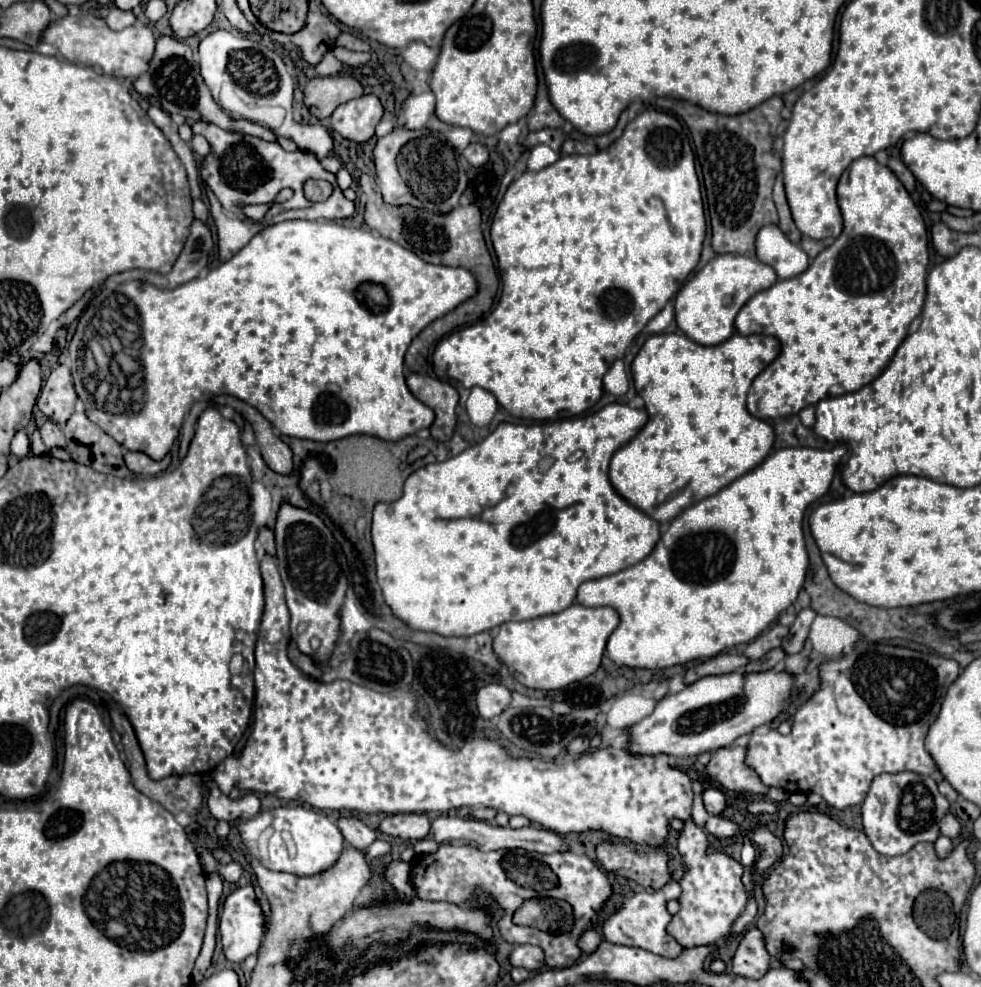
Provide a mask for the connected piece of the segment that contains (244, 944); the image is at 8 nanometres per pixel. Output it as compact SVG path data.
M244 885L244 887L234 889L224 899L222 913L220 913L220 923L218 923L220 939L222 939L222 947L224 947L226 959L240 963L248 955L258 953L260 943L264 939L264 927L266 927L266 917L264 917L264 911L262 911L262 907L260 907L260 903L256 899L254 887L252 885Z

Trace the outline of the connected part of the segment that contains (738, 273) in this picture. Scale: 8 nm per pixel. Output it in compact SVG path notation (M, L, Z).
M716 255L708 265L692 275L674 298L675 321L684 335L690 335L696 343L718 345L732 337L734 319L744 303L762 289L772 287L778 281L774 269L758 259L744 255Z

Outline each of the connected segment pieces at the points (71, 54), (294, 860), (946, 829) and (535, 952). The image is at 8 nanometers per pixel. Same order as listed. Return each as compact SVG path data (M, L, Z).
M66 15L60 23L52 21L50 27L42 35L44 43L54 45L64 59L70 63L88 63L88 65L98 65L104 75L114 75L114 77L140 77L142 73L148 71L150 59L154 57L154 47L156 47L156 37L150 27L146 25L130 25L122 31L112 31L106 27L104 19L98 19L94 15Z
M278 807L258 813L256 819L240 821L238 825L242 841L252 857L260 859L266 869L286 871L294 875L314 875L334 865L344 847L344 837L336 823L324 813L316 813L310 807Z
M946 813L942 823L940 823L940 835L956 839L956 837L960 837L960 833L962 833L962 827L960 827L958 819L952 813Z
M518 945L510 953L510 963L514 967L524 967L528 971L538 971L544 967L544 951L534 945Z

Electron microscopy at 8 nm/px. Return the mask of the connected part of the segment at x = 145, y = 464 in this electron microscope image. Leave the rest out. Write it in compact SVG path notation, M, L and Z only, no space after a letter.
M126 451L124 453L124 463L126 467L136 473L136 475L156 475L164 469L168 469L170 465L170 455L166 455L162 461L154 461L150 459L148 455L144 453L132 453L132 451Z

